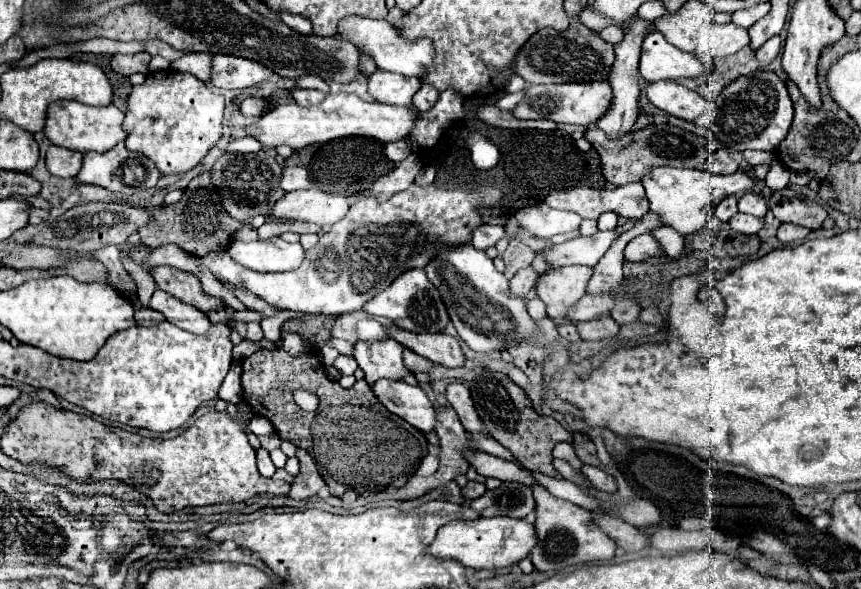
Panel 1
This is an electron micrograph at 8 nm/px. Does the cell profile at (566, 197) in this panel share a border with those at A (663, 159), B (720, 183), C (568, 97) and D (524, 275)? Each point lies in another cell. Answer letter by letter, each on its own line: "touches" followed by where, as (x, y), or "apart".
A: touches (627, 183)
B: touches (645, 195)
C: apart
D: apart

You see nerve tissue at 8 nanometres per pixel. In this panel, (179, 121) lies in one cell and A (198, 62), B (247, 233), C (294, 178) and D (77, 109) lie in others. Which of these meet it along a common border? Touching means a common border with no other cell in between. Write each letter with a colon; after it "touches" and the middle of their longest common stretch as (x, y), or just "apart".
A: touches (189, 73)
B: apart
C: apart
D: touches (124, 127)

